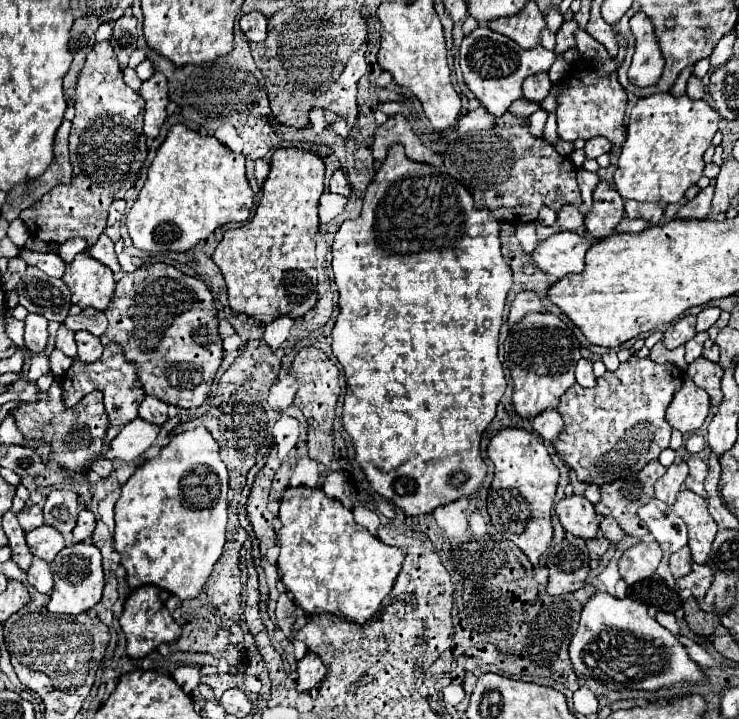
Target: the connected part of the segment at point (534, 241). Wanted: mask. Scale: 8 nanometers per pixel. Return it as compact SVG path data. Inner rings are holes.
M526 223L526 225L518 225L516 227L516 237L522 243L526 253L532 253L532 249L538 245L538 237L534 231L534 223Z

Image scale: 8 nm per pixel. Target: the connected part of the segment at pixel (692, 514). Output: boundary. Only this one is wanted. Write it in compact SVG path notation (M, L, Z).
M682 489L674 503L676 515L688 525L688 547L696 563L704 563L716 535L716 521L708 513L706 499L690 489Z

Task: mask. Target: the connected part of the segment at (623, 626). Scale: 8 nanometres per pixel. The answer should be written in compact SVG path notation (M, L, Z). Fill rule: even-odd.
M596 593L584 605L578 631L570 641L570 659L576 673L592 677L612 691L638 689L654 693L676 683L708 681L678 637L650 617L642 603L630 597L616 599L608 593Z

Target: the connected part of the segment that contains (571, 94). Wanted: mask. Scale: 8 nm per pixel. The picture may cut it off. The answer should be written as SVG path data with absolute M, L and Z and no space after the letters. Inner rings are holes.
M582 65L580 71L572 69L562 81L566 89L558 97L558 137L564 141L574 139L590 139L594 135L602 135L612 143L612 153L620 153L626 141L626 91L618 83L616 73L606 77L596 77L590 65Z

